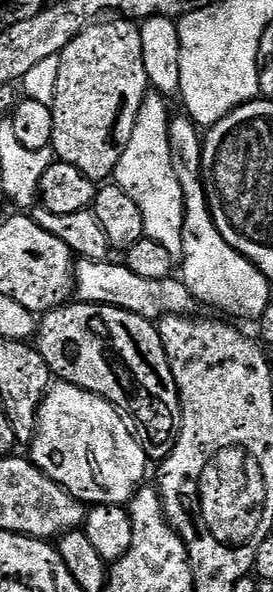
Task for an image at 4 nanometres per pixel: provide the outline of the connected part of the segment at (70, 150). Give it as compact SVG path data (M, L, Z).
M107 18L86 28L65 50L59 53L59 77L55 91L53 114L53 138L51 148L62 163L77 166L81 174L96 182L107 182L115 175L117 162L133 138L133 126L137 126L137 114L147 96L149 85L145 74L145 58L141 54L140 25L134 20Z

